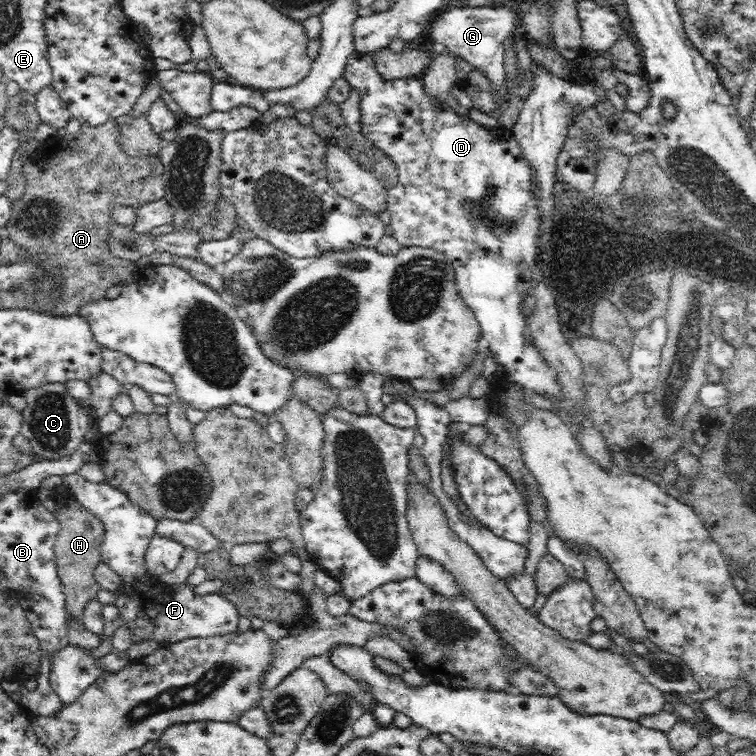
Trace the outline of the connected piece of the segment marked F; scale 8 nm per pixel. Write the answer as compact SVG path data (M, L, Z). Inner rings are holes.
M80 473L66 474L64 486L72 490L72 494L78 498L78 502L87 508L96 518L99 518L106 528L103 539L101 558L118 575L118 588L115 594L114 607L118 609L123 618L123 624L131 630L131 638L134 643L154 639L161 644L170 644L192 638L192 636L222 636L239 630L239 613L235 605L230 603L220 593L196 596L194 590L188 584L168 587L166 584L156 582L156 578L148 574L145 553L155 536L157 520L136 506L129 495L120 489L108 484L106 481L93 483ZM128 598L135 601L135 609L144 606L142 612L126 611Z

